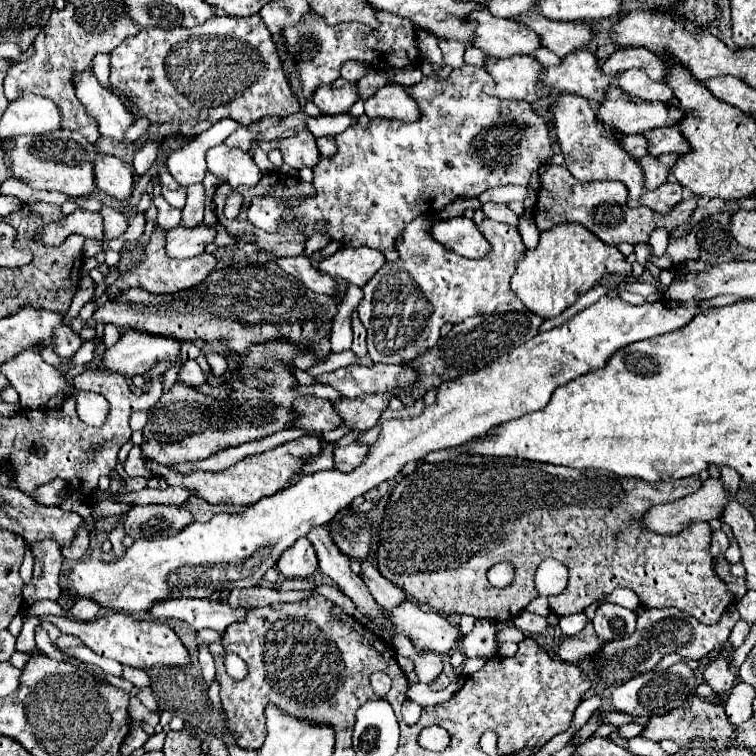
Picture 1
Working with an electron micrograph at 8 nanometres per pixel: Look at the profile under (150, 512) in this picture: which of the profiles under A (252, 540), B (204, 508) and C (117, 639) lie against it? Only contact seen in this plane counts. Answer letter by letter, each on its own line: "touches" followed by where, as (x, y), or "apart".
A: touches (164, 537)
B: touches (189, 510)
C: apart

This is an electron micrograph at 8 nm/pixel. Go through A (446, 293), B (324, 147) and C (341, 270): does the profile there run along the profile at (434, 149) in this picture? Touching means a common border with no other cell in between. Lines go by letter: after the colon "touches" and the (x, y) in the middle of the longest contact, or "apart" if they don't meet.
A: touches (407, 225)
B: touches (335, 149)
C: touches (364, 245)

